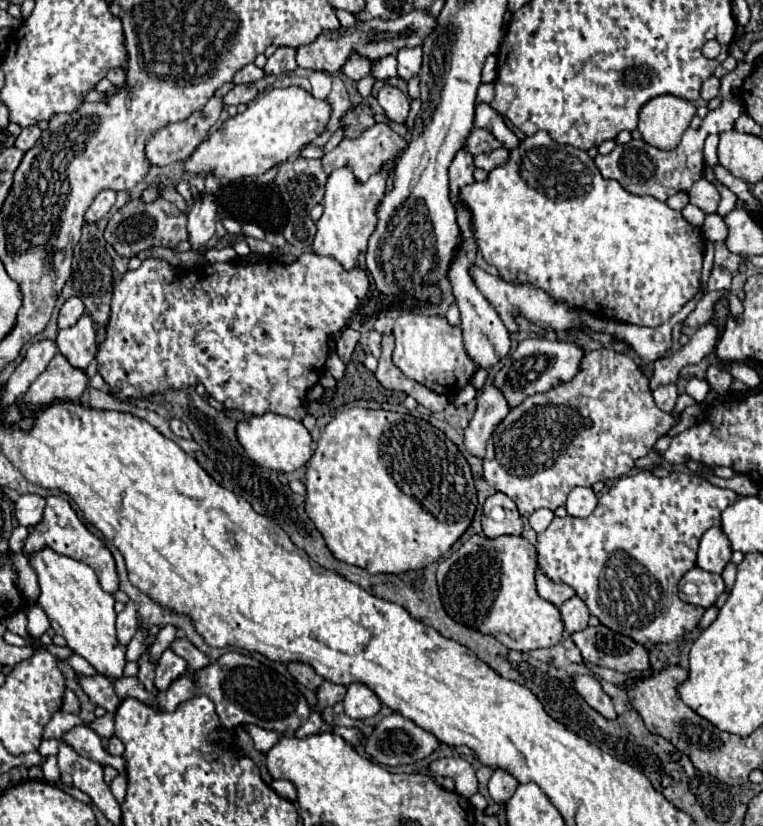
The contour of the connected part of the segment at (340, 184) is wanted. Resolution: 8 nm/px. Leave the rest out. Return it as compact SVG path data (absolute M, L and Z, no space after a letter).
M387 165L381 173L373 175L367 183L357 183L349 167L337 169L329 175L325 185L325 199L323 199L325 211L323 217L317 221L313 253L337 259L343 265L343 269L355 269L359 255L365 253L365 245L369 243L373 229L377 227L377 201L381 201L381 197L387 191L387 177L391 167L393 165Z

